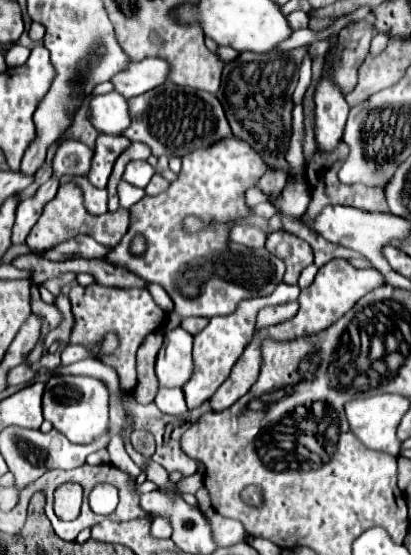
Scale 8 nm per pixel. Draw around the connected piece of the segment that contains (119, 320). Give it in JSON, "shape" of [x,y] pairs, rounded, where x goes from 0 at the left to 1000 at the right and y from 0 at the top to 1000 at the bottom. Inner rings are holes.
{"shape":[[[226,510],[217,517],[182,514],[168,524],[168,542],[173,542],[173,560],[182,571],[182,586],[168,607],[168,622],[207,622],[226,643],[270,665],[285,668],[290,694],[304,708],[324,708],[333,694],[333,676],[328,676],[328,632],[343,622],[343,614],[382,596],[401,575],[401,560],[382,553],[382,546],[367,539],[358,521],[270,521],[251,517],[241,510]],[[260,600],[285,604],[290,622],[275,636],[255,640],[241,632],[241,618]]]}

